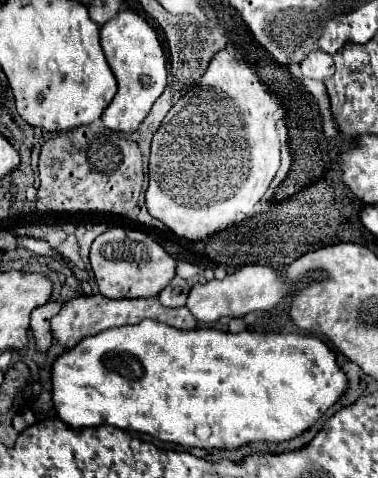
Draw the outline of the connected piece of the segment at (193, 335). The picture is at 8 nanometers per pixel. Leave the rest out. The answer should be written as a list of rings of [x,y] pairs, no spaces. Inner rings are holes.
[[[142,321],[138,325],[126,325],[118,329],[106,329],[98,335],[84,337],[74,349],[62,353],[54,365],[52,365],[52,401],[56,407],[58,417],[68,423],[72,429],[82,429],[82,427],[96,427],[102,423],[120,427],[120,429],[134,429],[140,433],[148,433],[160,441],[166,443],[176,443],[186,449],[240,449],[248,443],[264,441],[264,443],[284,443],[290,441],[298,435],[302,435],[306,429],[310,429],[328,407],[332,407],[346,391],[348,391],[348,379],[346,373],[340,369],[336,363],[334,351],[318,337],[310,335],[300,335],[300,333],[256,333],[256,331],[242,331],[242,333],[226,333],[226,331],[216,331],[216,329],[192,329],[192,331],[178,331],[174,327],[168,327],[158,321]],[[198,425],[208,425],[210,427],[210,437],[198,437],[196,427]]]

